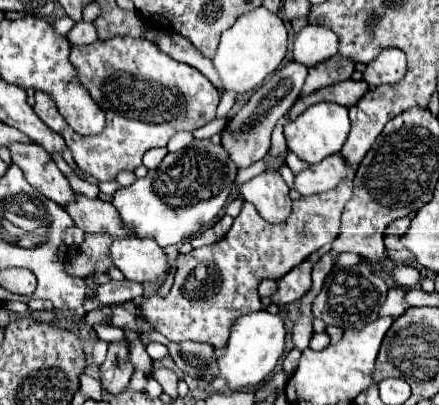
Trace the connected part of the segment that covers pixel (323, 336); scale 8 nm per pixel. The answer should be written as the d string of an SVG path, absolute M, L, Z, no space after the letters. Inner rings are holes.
M326 331L321 333L314 333L310 340L309 347L314 351L321 351L330 343L330 336Z

